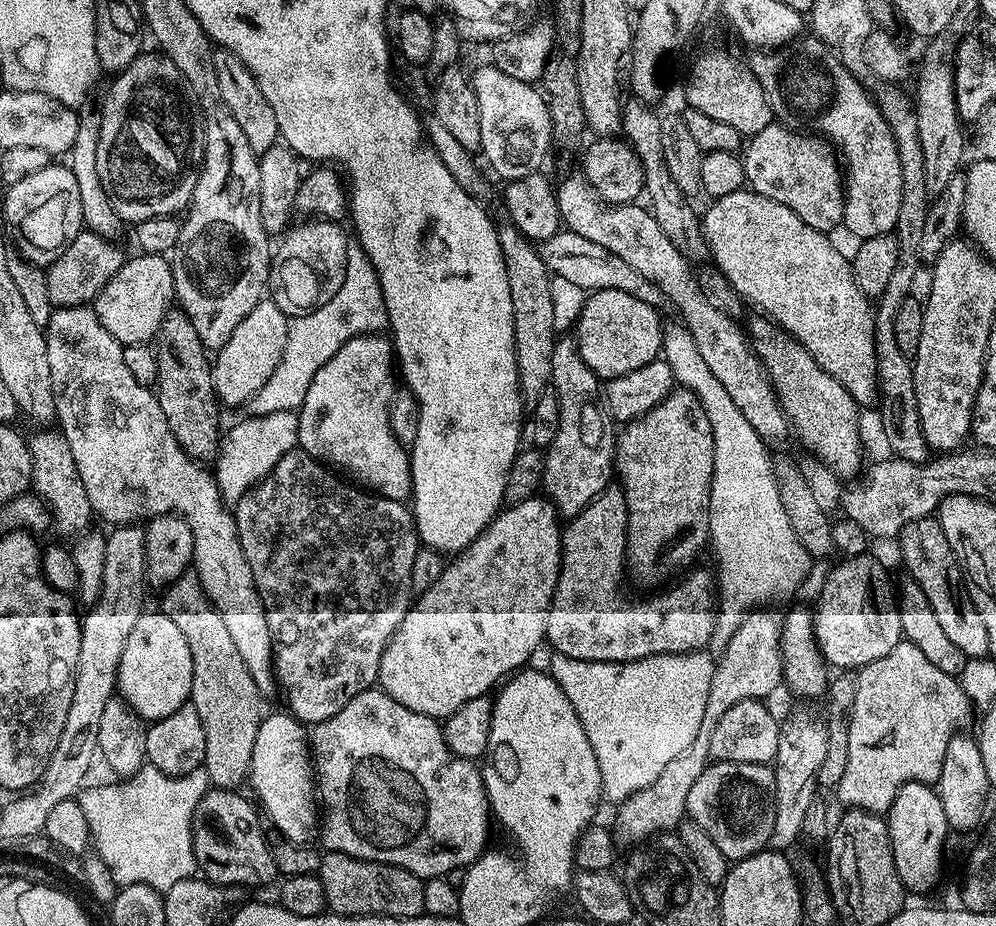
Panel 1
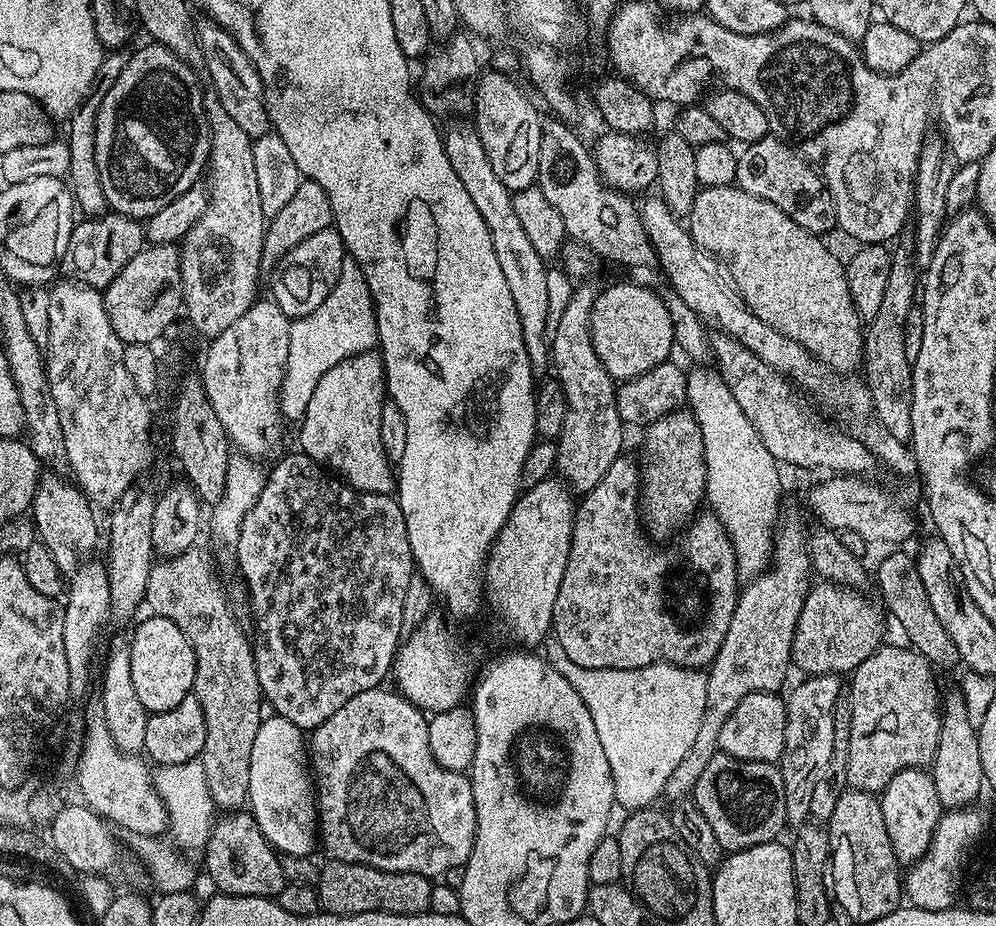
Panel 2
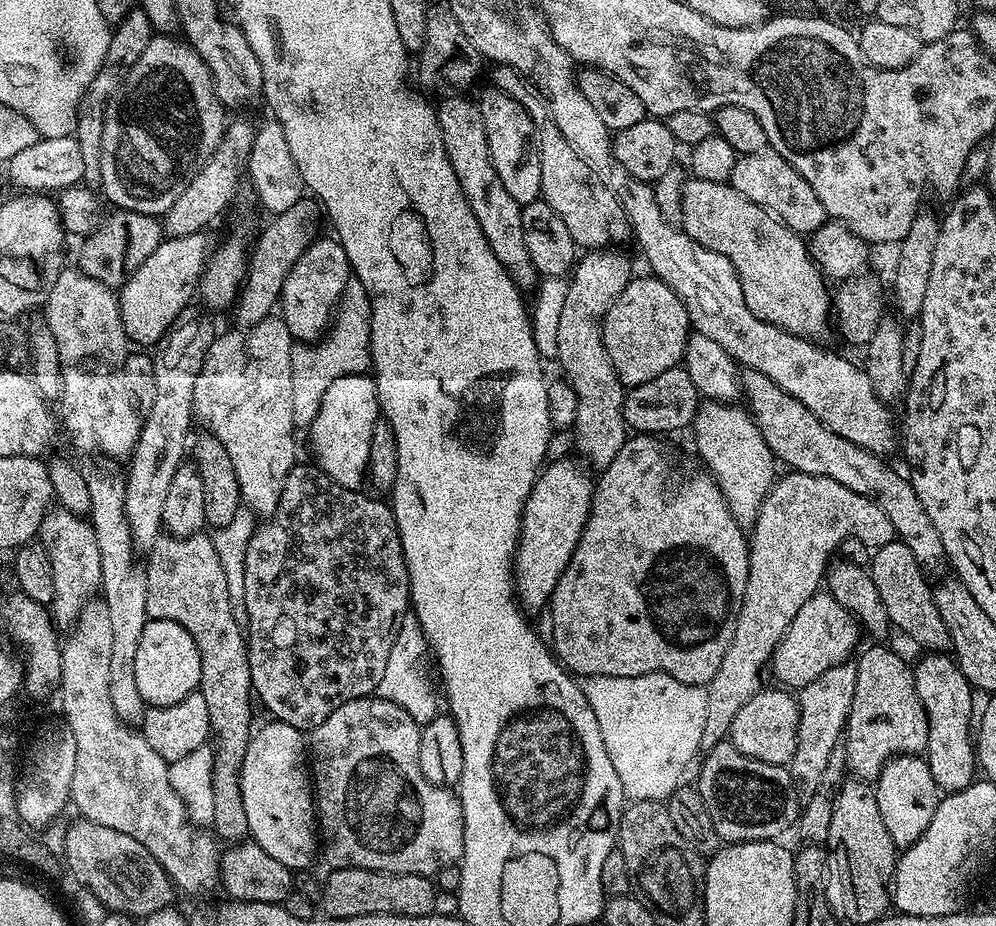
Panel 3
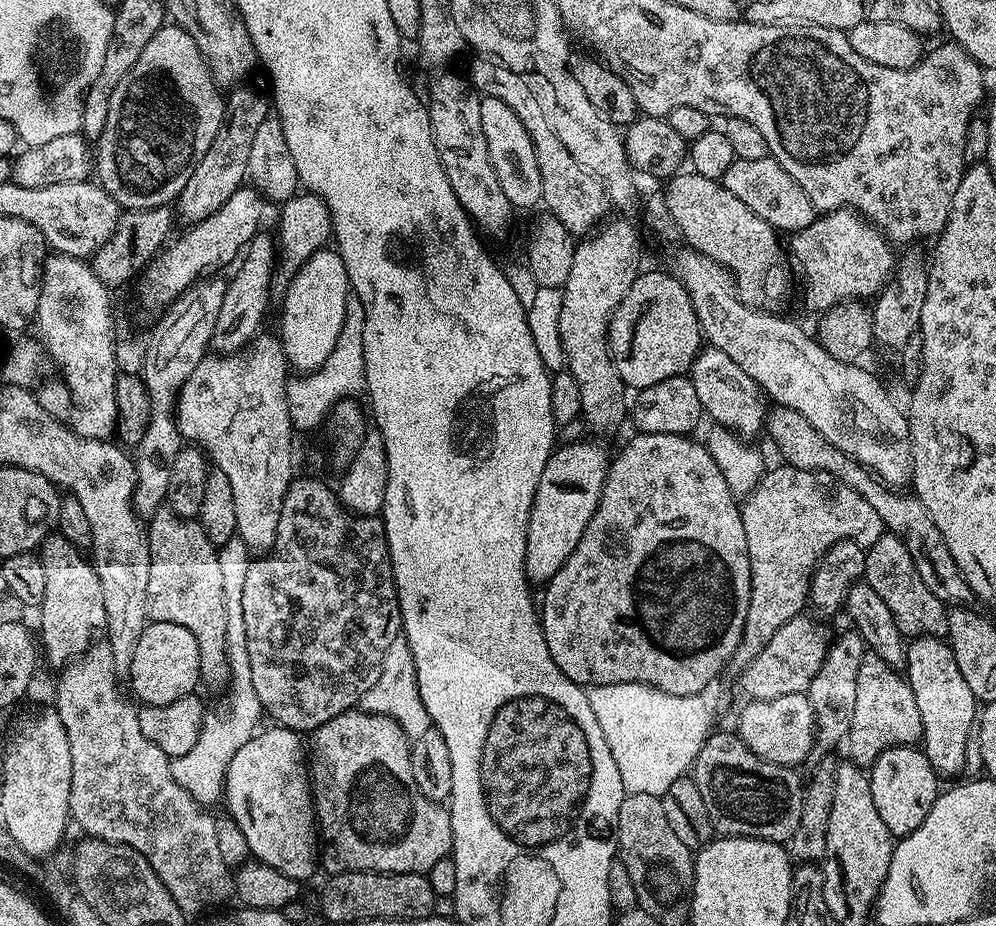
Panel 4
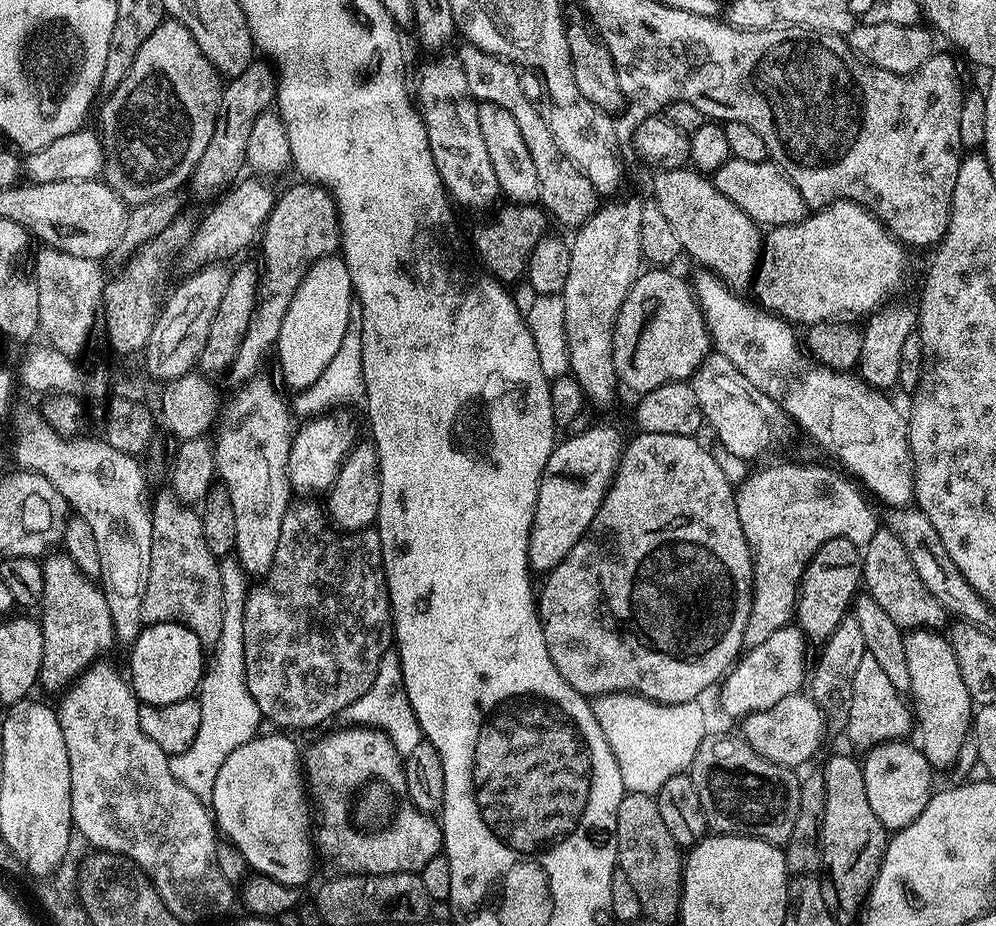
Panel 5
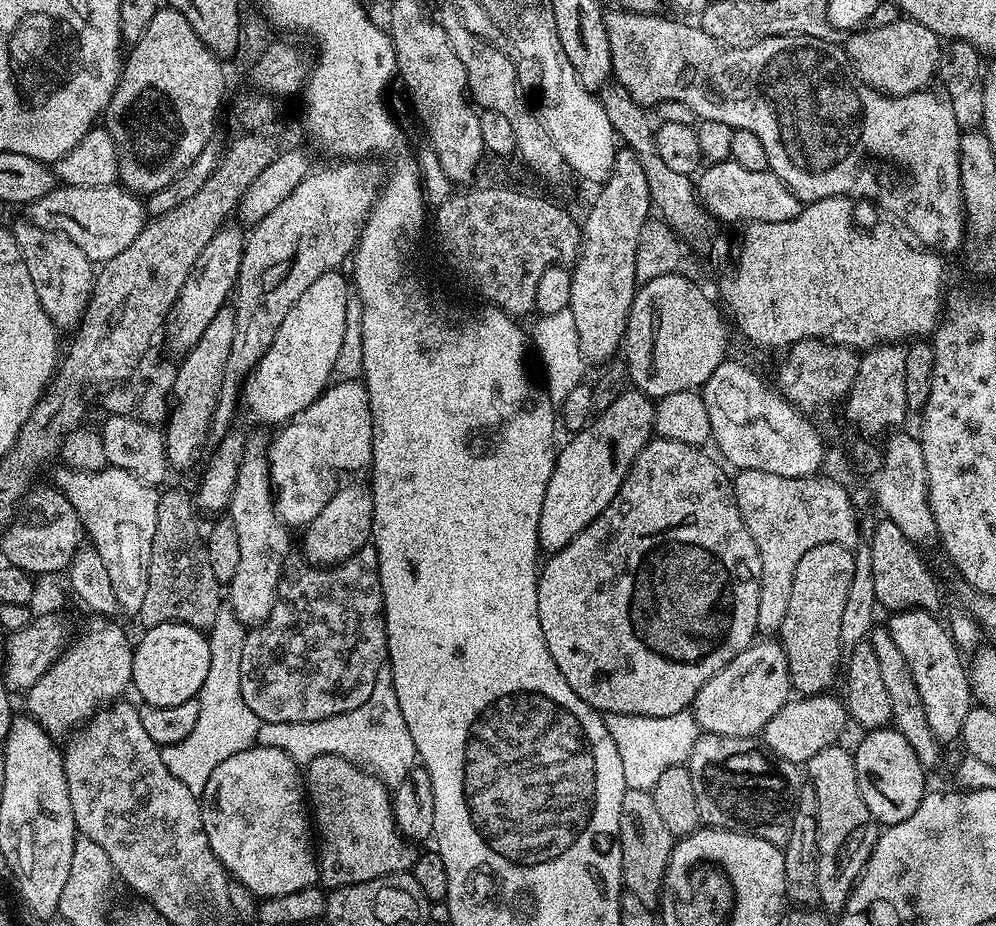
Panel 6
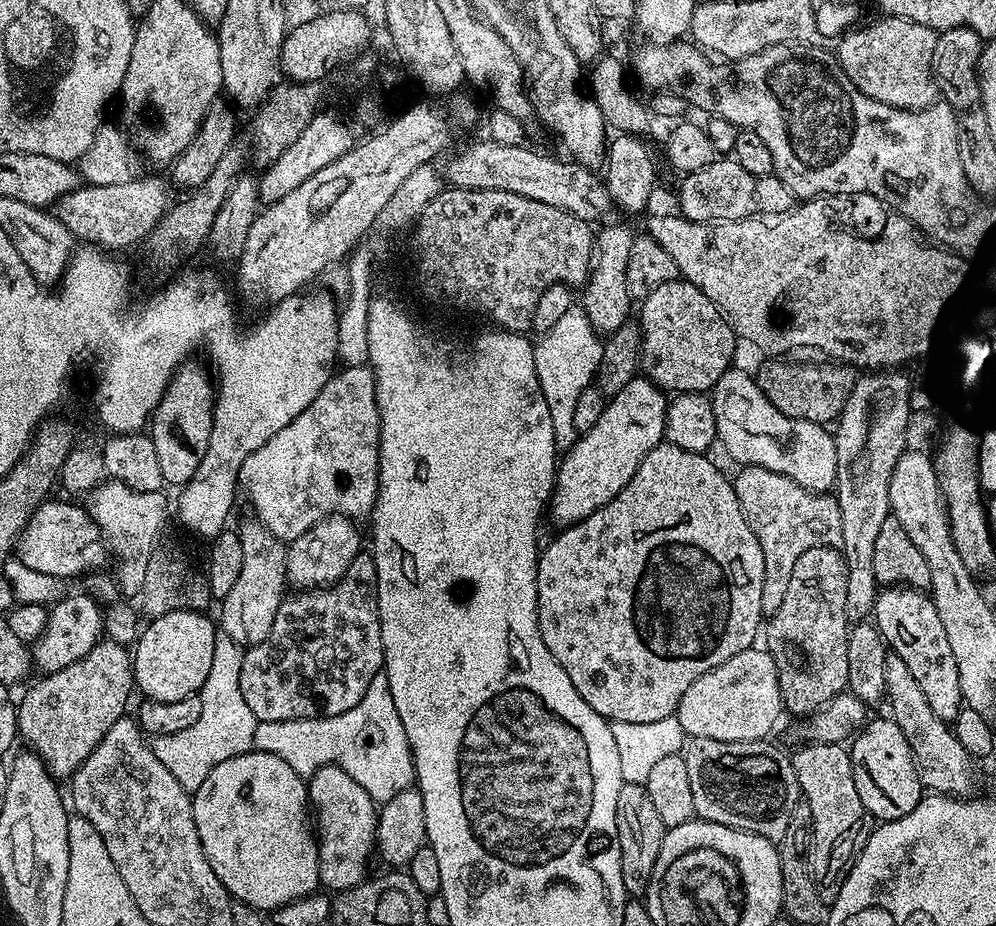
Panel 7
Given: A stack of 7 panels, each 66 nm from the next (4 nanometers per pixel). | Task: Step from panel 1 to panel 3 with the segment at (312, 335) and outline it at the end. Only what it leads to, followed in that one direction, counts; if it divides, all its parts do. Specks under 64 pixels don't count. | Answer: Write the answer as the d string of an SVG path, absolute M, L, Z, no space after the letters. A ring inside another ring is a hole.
M349 279L340 303L334 309L334 323L311 346L300 346L292 354L292 389L290 406L292 423L297 429L307 430L318 414L322 394L334 382L334 378L354 376L369 371L372 355L370 354L370 310L372 300L366 294L362 282Z

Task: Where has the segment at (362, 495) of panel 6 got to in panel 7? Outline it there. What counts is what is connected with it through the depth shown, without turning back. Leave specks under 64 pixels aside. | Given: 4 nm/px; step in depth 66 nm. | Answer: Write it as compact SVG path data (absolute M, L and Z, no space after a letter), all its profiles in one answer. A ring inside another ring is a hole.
M333 513L311 527L306 534L289 541L286 548L285 577L298 588L327 587L344 576L356 556L361 553L357 523L351 517Z

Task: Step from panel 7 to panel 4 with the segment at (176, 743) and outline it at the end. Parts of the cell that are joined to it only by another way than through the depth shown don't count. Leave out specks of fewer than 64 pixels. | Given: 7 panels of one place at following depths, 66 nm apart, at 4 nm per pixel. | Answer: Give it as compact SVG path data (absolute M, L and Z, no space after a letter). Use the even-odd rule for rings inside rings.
M233 538L230 542L219 545L218 553L222 566L222 581L225 586L227 642L225 654L231 672L230 687L232 686L232 693L229 694L226 704L218 705L213 712L212 709L205 711L202 734L198 734L198 742L194 742L194 747L186 754L171 757L174 782L178 782L178 786L182 786L182 790L186 790L186 794L194 797L201 806L219 805L221 803L224 792L224 778L226 770L230 766L230 758L234 758L234 754L238 754L238 750L242 750L242 746L246 746L246 742L250 742L250 738L256 735L261 727L260 716L262 717L258 694L254 694L254 686L250 678L250 658L246 650L246 621L242 618L242 586L246 586L246 570L250 563L250 550L239 538Z

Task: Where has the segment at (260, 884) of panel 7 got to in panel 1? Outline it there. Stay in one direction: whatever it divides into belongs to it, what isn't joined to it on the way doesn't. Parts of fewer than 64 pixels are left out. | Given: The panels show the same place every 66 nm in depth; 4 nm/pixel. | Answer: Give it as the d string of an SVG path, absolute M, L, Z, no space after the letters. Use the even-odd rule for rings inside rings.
M270 711L263 717L258 726L257 738L254 740L250 784L260 795L259 807L263 815L272 819L275 831L286 840L295 844L308 844L318 832L318 792L314 787L314 760L310 755L310 736L305 725L287 711Z

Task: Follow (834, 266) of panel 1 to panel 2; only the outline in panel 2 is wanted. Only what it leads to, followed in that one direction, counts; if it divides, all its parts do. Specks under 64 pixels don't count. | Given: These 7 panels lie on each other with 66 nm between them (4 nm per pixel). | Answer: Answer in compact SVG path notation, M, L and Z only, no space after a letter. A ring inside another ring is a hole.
M731 184L700 188L693 200L693 208L686 217L686 227L697 246L716 257L728 270L733 284L740 291L746 306L766 326L778 334L791 338L816 357L821 364L837 374L852 372L861 367L864 358L864 328L858 310L850 298L848 273L817 233L806 230L790 218L774 202L754 198L746 190Z

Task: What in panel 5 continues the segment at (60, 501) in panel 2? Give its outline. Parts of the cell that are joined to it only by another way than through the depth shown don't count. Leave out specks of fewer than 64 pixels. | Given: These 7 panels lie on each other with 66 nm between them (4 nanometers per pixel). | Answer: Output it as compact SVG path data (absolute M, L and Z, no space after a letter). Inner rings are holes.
M67 554L56 555L49 555L42 564L44 616L41 615L39 621L40 628L44 631L44 653L38 684L48 692L63 693L69 685L79 681L97 661L106 657L104 655L111 650L112 644L117 643L117 639L114 622L110 618L110 606L103 591L97 585L95 588L92 585L95 583L77 572L74 562Z

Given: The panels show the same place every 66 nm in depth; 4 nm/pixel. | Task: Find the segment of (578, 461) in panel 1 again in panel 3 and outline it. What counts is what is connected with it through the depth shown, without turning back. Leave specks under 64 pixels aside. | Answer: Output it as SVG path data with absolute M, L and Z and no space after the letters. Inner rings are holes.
M609 246L585 251L577 259L570 273L566 302L562 306L562 315L558 321L556 360L564 371L561 372L563 379L567 380L570 386L574 386L574 394L578 394L574 448L577 453L580 451L579 455L593 469L596 467L596 470L603 470L606 466L610 466L610 462L614 462L614 454L622 450L626 439L624 422L626 389L610 362L610 354L606 354L602 338L602 326L608 307L634 279L632 260L620 252L623 251Z

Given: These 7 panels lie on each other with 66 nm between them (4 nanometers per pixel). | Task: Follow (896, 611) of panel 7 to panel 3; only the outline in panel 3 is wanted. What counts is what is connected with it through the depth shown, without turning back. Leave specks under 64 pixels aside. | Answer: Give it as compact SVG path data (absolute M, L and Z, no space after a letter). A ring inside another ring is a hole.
M924 654L921 656L924 657L920 661L915 661L912 677L916 687L916 696L922 702L924 713L928 719L926 759L930 766L930 774L934 774L934 782L940 788L941 793L957 792L973 784L978 776L978 757L974 741L969 735L971 696L974 689L951 655Z

